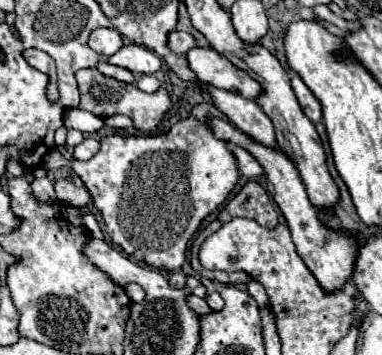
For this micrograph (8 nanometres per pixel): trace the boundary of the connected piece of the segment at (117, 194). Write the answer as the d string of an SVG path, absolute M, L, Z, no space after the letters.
M194 117L178 121L164 135L104 135L100 139L100 151L92 159L78 161L63 157L63 161L84 185L80 189L70 183L70 189L56 189L58 201L74 207L94 205L100 211L106 235L114 245L118 245L130 259L168 273L178 271L186 263L186 243L198 231L200 223L228 199L240 177L230 145L216 139L204 121Z

